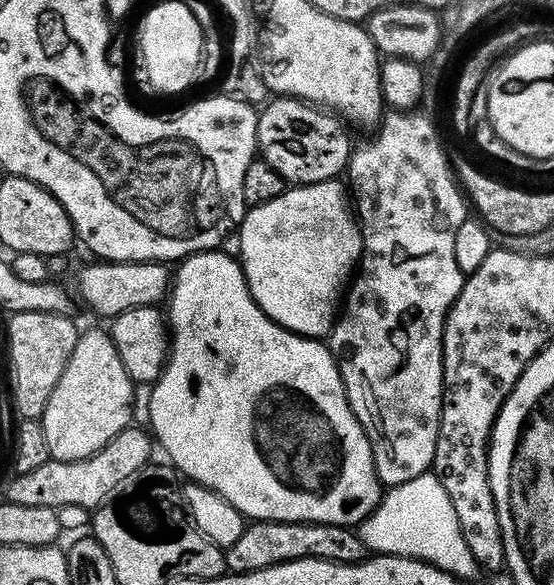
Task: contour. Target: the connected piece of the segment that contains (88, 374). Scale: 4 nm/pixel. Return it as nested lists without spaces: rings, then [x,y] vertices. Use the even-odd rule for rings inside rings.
[[[105,329],[90,330],[79,333],[76,348],[72,348],[72,356],[56,384],[52,388],[50,405],[40,419],[44,428],[44,436],[48,440],[51,459],[60,462],[71,462],[73,458],[86,458],[95,454],[102,446],[107,446],[120,431],[131,425],[130,405],[134,402],[135,383],[130,381],[124,364],[120,364],[120,356],[116,352],[116,344],[112,344],[109,333]]]

